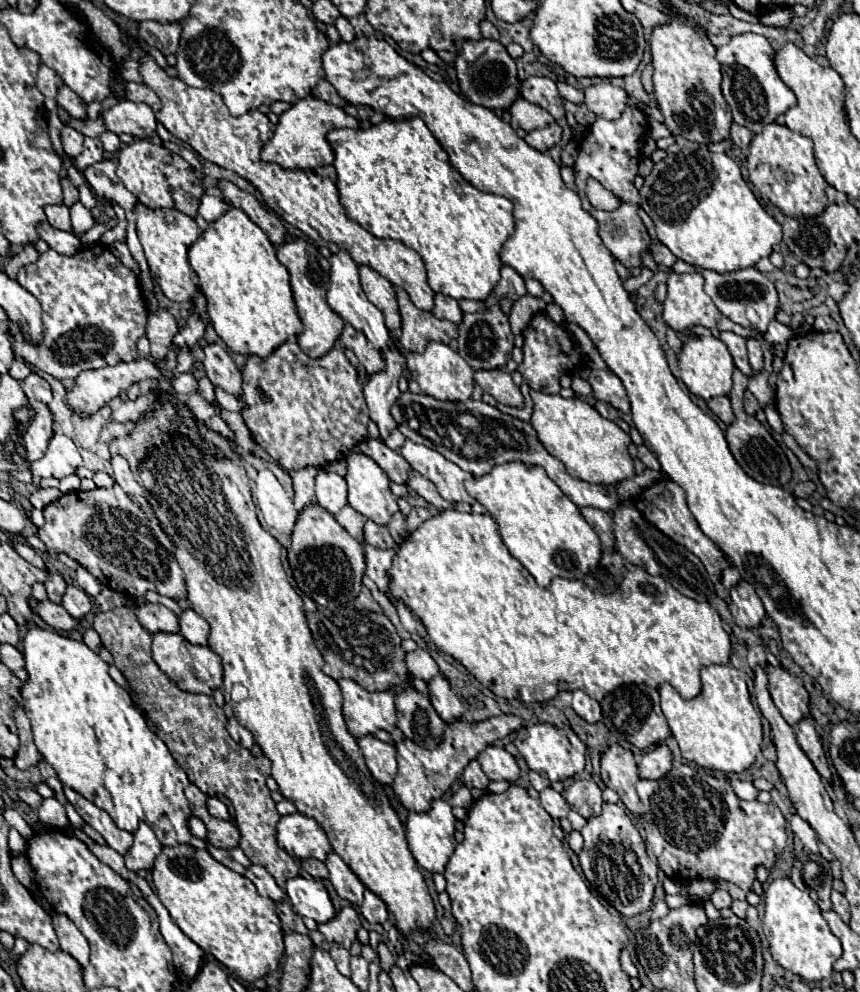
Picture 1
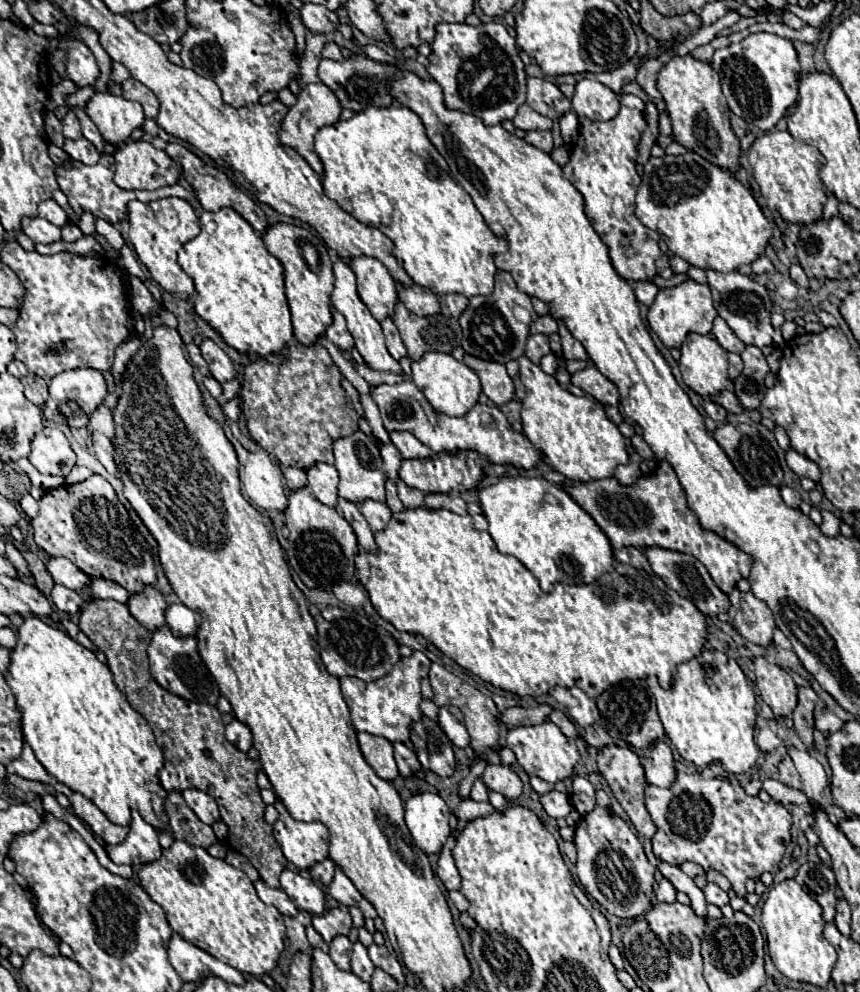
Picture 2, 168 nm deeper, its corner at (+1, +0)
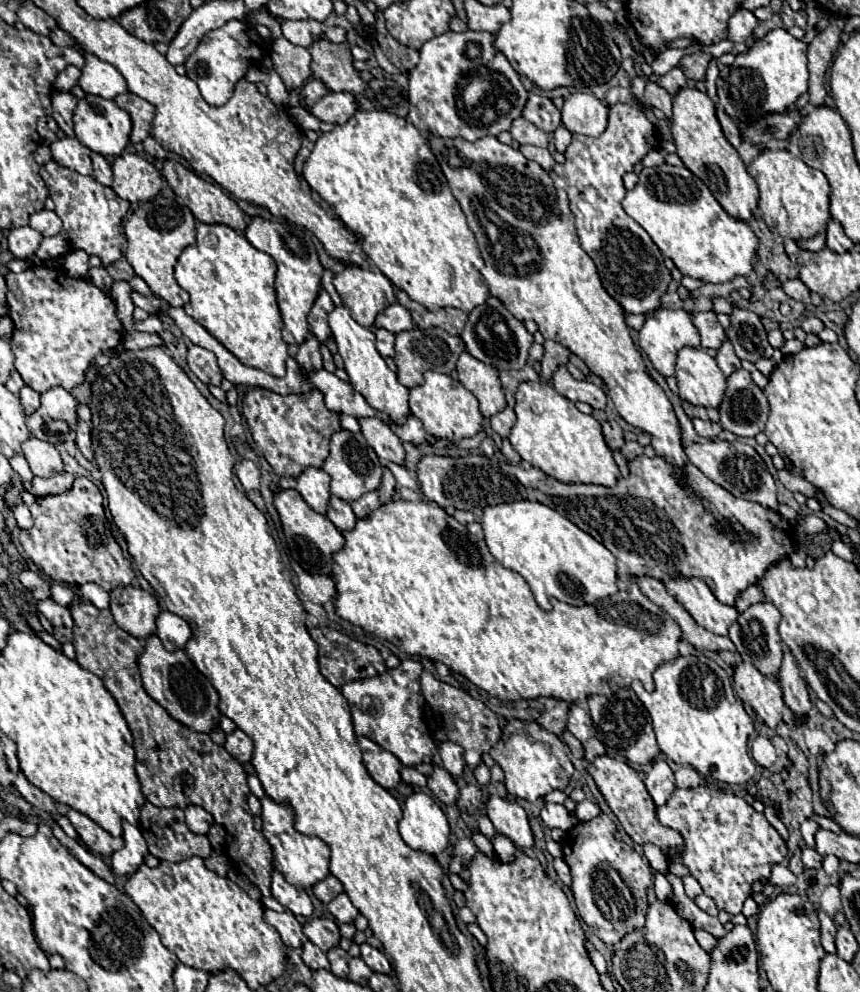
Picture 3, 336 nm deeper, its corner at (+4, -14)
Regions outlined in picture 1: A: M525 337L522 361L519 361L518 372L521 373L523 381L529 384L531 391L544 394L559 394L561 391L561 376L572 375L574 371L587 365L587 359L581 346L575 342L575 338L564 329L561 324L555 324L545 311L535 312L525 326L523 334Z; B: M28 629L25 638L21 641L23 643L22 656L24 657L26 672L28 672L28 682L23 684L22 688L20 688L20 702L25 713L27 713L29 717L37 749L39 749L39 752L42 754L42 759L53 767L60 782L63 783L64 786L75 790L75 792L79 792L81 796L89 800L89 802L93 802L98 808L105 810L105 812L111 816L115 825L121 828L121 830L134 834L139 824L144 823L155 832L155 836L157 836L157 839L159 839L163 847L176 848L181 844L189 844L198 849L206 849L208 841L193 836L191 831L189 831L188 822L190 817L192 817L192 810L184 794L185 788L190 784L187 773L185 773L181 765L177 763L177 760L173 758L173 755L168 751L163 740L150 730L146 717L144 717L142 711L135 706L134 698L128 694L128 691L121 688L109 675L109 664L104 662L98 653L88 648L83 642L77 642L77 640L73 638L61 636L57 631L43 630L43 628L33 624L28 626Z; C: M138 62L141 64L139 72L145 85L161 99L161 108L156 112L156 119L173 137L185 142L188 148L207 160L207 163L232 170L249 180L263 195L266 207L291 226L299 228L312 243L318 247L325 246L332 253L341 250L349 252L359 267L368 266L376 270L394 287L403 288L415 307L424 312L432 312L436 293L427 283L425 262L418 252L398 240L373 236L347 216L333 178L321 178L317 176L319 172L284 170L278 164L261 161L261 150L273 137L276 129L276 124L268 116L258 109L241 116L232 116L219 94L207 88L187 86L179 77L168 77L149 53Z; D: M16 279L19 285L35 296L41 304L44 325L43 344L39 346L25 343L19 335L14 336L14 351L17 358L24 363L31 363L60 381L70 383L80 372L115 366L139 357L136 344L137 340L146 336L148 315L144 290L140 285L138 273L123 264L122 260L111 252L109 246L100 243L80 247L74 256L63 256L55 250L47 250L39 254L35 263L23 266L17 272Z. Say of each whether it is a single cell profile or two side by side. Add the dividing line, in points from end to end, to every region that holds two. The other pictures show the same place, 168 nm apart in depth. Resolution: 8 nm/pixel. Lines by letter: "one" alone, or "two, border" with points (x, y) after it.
A: one
B: one
C: one
D: one

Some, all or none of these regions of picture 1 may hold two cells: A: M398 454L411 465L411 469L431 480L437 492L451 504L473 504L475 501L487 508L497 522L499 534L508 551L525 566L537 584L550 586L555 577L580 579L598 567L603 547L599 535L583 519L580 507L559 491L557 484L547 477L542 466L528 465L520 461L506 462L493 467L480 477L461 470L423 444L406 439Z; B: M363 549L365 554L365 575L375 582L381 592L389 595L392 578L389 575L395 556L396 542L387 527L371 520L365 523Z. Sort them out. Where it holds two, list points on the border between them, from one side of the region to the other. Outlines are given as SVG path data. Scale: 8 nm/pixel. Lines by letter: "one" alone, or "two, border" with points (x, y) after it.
A: two, border (473, 478), (465, 483), (465, 488), (475, 500)
B: two, border (363, 543), (369, 543), (379, 549), (392, 548), (394, 550)

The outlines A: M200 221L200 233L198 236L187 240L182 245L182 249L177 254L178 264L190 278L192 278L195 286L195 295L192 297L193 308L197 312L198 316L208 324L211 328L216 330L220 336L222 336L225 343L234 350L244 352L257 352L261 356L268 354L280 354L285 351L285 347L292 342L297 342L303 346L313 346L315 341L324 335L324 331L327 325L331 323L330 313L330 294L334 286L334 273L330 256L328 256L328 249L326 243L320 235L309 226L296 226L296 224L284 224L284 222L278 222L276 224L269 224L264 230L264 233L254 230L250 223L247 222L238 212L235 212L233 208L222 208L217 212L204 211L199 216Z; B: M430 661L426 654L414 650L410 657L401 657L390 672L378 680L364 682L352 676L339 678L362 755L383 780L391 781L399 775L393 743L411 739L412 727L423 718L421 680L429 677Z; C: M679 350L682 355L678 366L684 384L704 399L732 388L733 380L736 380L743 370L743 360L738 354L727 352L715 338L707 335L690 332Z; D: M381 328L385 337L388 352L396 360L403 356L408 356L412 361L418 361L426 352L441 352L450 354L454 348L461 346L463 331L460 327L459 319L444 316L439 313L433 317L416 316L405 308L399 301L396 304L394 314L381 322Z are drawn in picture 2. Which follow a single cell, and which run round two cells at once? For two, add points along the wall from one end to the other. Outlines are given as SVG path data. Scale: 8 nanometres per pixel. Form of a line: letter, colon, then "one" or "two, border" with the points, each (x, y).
A: two, border (262, 233), (261, 239), (263, 244), (283, 267), (284, 293), (291, 319), (294, 341)
B: two, border (357, 733), (367, 731), (375, 735), (382, 735), (392, 743)
C: two, border (727, 352), (727, 374), (732, 381)
D: two, border (391, 317), (399, 336), (407, 354)

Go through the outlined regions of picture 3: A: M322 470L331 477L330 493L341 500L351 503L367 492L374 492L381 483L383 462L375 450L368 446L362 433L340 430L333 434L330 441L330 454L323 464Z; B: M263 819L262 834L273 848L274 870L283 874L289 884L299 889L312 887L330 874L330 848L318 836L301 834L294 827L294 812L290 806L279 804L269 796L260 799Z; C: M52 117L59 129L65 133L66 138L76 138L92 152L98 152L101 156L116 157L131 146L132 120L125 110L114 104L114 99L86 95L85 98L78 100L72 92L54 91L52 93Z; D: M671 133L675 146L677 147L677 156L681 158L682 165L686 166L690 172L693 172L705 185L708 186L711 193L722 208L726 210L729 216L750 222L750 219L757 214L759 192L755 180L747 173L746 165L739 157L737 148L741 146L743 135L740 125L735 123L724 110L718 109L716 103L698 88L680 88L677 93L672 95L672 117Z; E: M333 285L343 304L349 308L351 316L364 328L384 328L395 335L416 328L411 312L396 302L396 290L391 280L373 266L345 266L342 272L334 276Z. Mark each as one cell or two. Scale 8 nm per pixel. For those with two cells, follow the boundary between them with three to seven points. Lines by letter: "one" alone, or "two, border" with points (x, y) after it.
A: one
B: one
C: two, border (78, 100), (72, 113), (73, 131), (76, 137)
D: two, border (717, 108), (715, 115), (722, 133), (736, 149)
E: two, border (395, 302), (388, 305), (374, 319), (374, 328)

